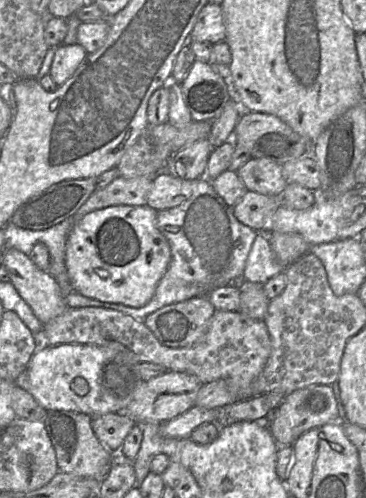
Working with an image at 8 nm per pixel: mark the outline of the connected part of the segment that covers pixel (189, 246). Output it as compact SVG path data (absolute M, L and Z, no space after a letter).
M206 178L193 180L192 189L193 193L191 197L179 206L169 210L158 211L157 226L169 242L171 261L156 287L154 296L146 305L133 308L119 303L102 302L72 291L65 296L68 307L104 307L123 312L137 320L145 320L149 314L158 309L177 303L177 293L181 287L185 287L186 285L197 284L198 286L202 286L205 295L208 295L213 289L235 284L240 280L263 285L269 279L284 272L285 268L275 258L268 241L268 235L258 233L256 230L239 222L233 214L233 207L229 206L215 191L211 185L211 181Z

